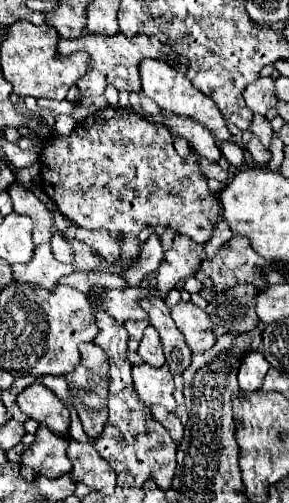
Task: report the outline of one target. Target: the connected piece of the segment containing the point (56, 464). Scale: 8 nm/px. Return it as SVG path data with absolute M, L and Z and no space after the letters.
M42 424L36 432L36 440L26 448L26 452L20 458L24 466L24 476L32 478L32 474L40 472L48 478L58 478L62 474L72 472L72 464L66 456L68 444L68 436L54 434Z

